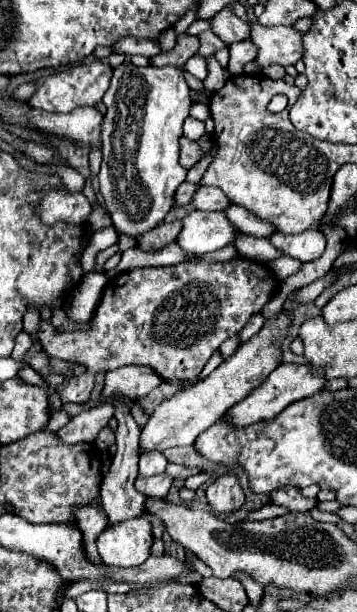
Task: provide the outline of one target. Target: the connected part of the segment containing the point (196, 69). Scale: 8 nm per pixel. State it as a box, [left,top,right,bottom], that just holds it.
[183,56,207,80]

